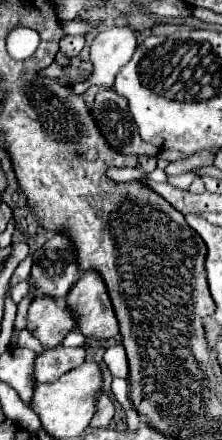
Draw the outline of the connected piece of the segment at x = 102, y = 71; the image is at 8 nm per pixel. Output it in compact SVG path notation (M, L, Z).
M107 28L99 32L91 44L91 62L93 62L93 76L85 82L71 85L75 94L83 94L90 86L105 86L113 88L117 72L125 62L133 56L137 46L135 30L123 28Z

